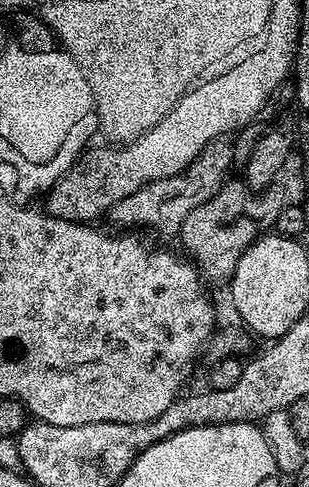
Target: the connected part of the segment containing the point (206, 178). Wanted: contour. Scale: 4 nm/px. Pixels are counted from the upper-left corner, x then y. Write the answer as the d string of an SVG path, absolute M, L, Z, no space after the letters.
M219 139L208 143L204 151L200 151L200 155L192 159L187 169L168 179L156 179L140 187L140 191L132 191L132 195L120 199L120 203L109 209L108 217L111 217L116 224L123 225L121 228L126 231L138 231L141 230L141 225L147 225L158 233L177 234L181 230L184 219L188 219L188 215L192 215L192 211L196 211L200 203L216 195L216 191L227 180L226 172L231 172L232 163L233 147L229 140Z

